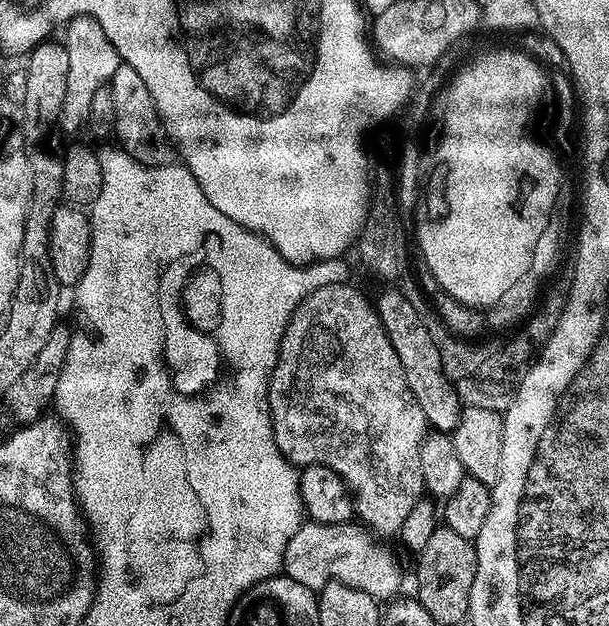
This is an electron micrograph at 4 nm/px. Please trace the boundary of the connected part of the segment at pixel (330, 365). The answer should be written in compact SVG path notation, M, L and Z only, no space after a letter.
M347 282L331 283L314 293L310 293L301 301L298 309L293 313L288 329L280 342L280 352L276 368L272 370L272 379L268 383L268 408L272 414L272 428L280 454L297 469L310 465L323 465L336 473L350 492L350 503L354 508L357 520L369 532L377 531L380 535L392 535L396 530L404 527L406 517L425 498L426 492L422 481L422 441L429 434L430 428L418 401L414 401L414 393L410 393L410 385L406 385L406 373L402 373L402 361L398 361L398 353L394 353L394 345L390 345L390 337L386 337L384 326L380 324L375 308L363 295L348 287Z

